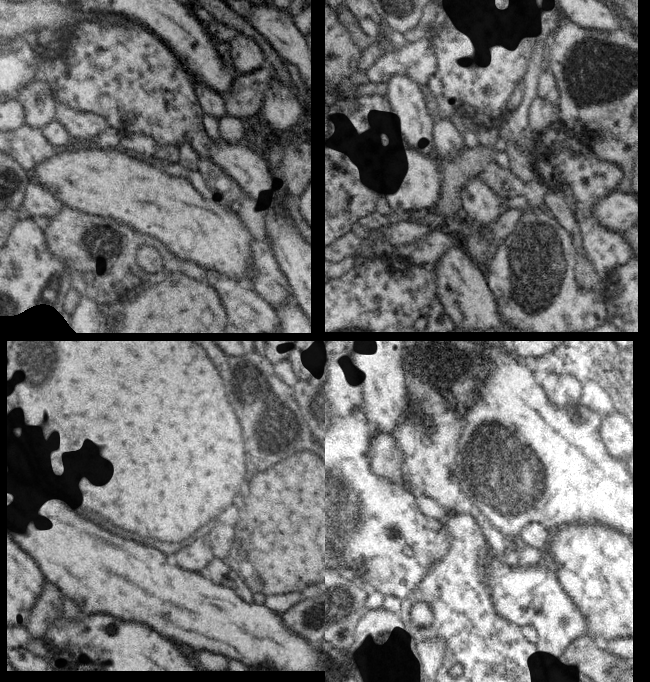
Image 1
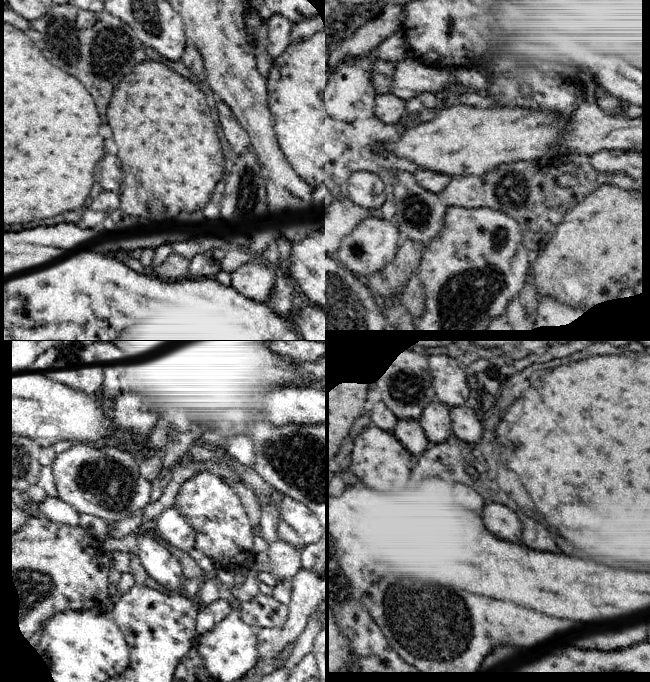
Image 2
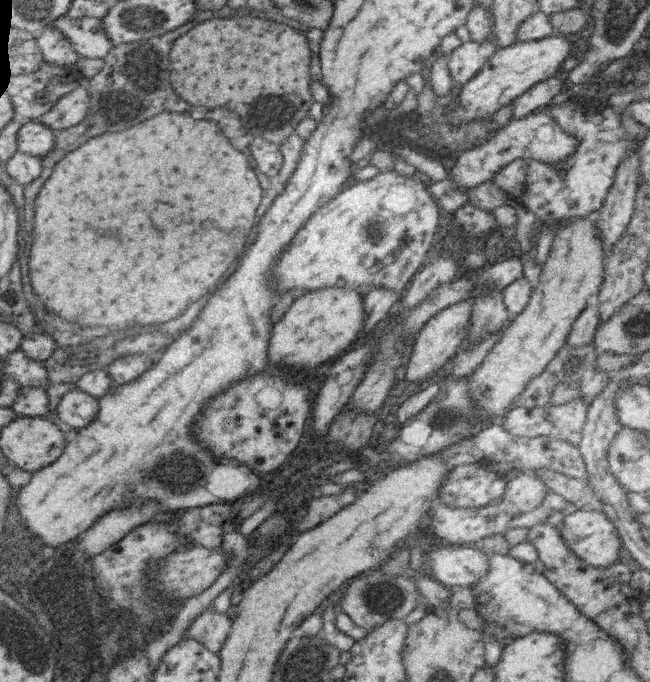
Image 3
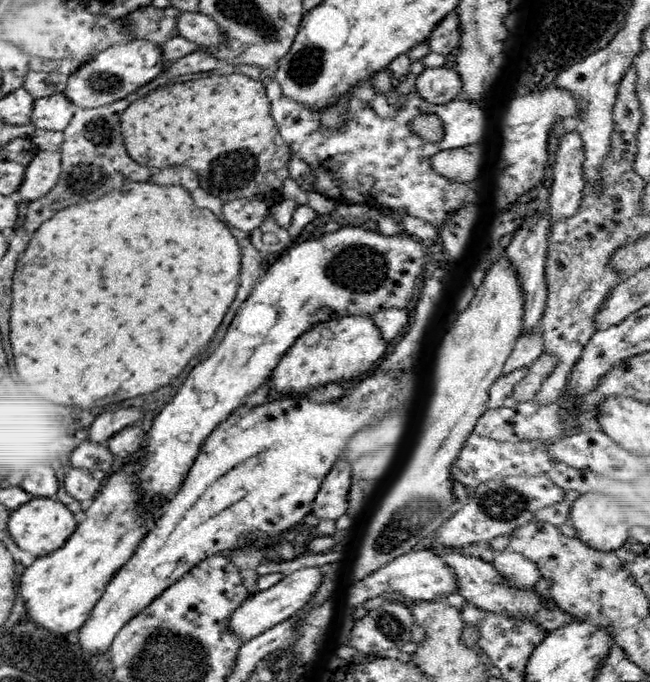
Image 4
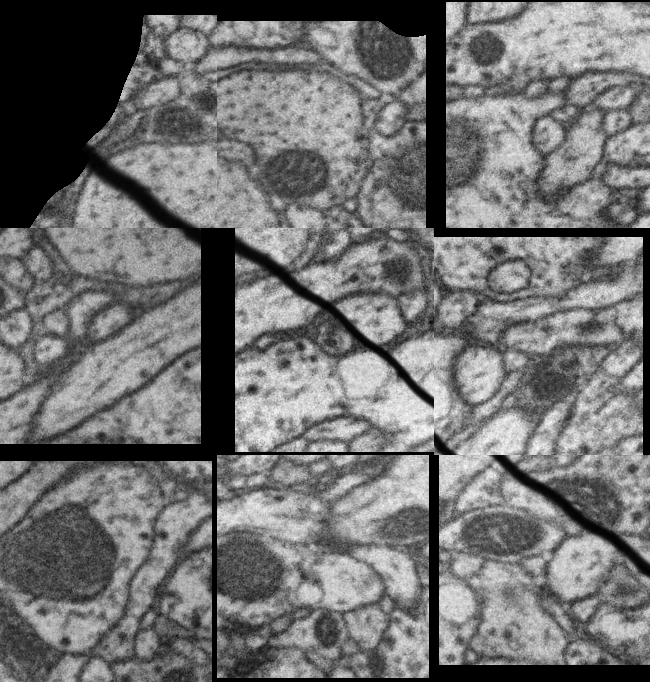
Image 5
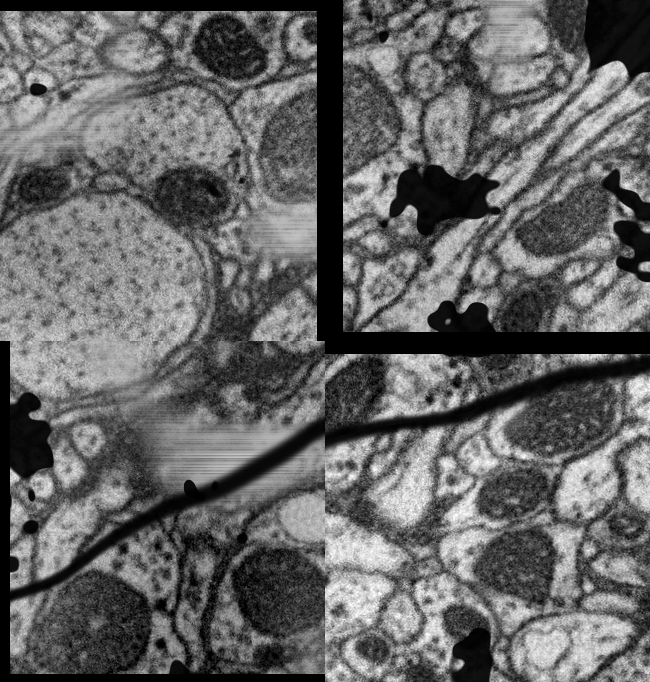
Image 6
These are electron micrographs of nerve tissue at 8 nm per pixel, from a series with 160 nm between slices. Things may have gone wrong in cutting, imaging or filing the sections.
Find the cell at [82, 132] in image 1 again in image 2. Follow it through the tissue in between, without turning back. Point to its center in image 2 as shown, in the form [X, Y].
[411, 78]

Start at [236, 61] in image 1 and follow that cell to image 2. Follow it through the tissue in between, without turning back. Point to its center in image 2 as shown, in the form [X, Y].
[253, 280]

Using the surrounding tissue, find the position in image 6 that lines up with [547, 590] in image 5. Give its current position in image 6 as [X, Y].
[552, 548]

